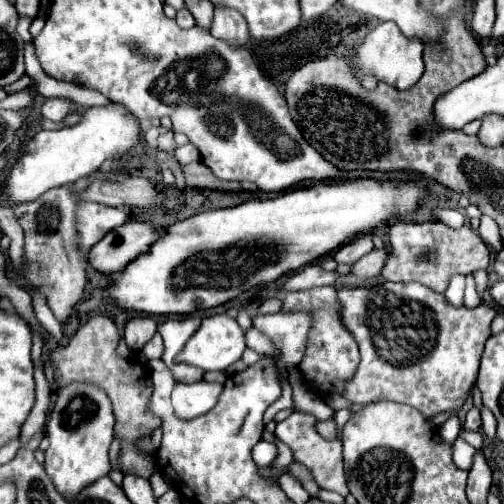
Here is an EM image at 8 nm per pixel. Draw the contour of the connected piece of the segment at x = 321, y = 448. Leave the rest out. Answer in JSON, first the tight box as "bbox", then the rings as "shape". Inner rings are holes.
{"bbox":[274,411,348,495],"shape":[[[294,411],[288,419],[278,423],[274,433],[276,433],[276,437],[280,437],[292,449],[294,459],[298,463],[306,465],[312,471],[312,475],[314,475],[316,483],[320,485],[320,489],[328,489],[328,491],[336,491],[340,495],[348,495],[344,465],[342,465],[342,443],[338,439],[334,439],[334,441],[322,439],[316,431],[316,423],[318,423],[318,419],[314,415]]]}

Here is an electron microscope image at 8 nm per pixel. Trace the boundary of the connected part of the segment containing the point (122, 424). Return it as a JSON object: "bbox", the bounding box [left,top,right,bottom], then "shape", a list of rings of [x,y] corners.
{"bbox":[50,315,162,479],"shape":[[[98,315],[82,325],[66,347],[56,347],[50,353],[50,363],[54,365],[54,379],[58,387],[64,387],[72,381],[84,381],[104,389],[114,407],[114,437],[120,440],[120,465],[126,473],[136,473],[148,479],[156,471],[156,463],[152,461],[152,457],[138,449],[138,439],[150,437],[154,429],[162,427],[162,419],[148,413],[148,401],[152,395],[150,365],[144,365],[144,361],[140,361],[136,355],[132,355],[130,359],[120,357],[116,353],[118,341],[120,335],[116,323],[110,317]]]}

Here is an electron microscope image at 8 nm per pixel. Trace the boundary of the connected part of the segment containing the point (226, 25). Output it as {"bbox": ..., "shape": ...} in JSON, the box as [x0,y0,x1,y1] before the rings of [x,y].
{"bbox":[212,9,250,47],"shape":[[[214,9],[212,35],[226,41],[230,47],[246,47],[250,41],[248,25],[240,13],[234,9]]]}

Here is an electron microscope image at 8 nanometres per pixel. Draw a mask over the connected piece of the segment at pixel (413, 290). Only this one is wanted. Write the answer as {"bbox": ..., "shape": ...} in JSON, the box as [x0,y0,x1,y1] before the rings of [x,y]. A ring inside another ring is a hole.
{"bbox":[338,283,496,417],"shape":[[[382,283],[370,289],[338,289],[338,297],[342,303],[342,321],[356,337],[362,355],[360,367],[344,391],[346,399],[362,405],[372,401],[404,403],[416,407],[424,417],[434,417],[464,405],[478,377],[484,343],[490,337],[490,323],[496,317],[494,307],[488,303],[480,303],[476,309],[454,307],[442,293],[420,283]]]}

